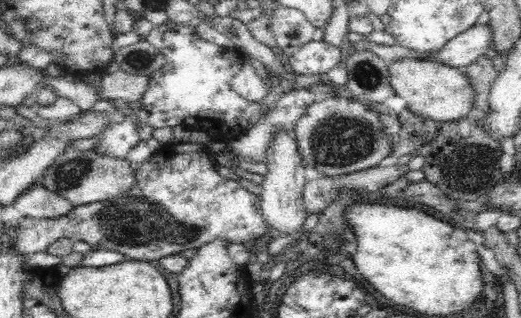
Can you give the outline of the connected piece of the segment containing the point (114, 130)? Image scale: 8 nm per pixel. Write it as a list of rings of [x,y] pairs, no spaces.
[[[167,22],[159,25],[153,32],[147,36],[146,41],[156,45],[156,47],[165,55],[166,63],[156,73],[149,78],[147,89],[141,96],[139,103],[141,108],[134,109],[134,114],[124,115],[111,100],[97,100],[86,113],[104,113],[109,125],[97,135],[99,143],[95,145],[94,151],[101,155],[109,157],[125,158],[131,147],[135,147],[140,141],[138,127],[139,125],[147,125],[153,130],[163,127],[175,127],[177,125],[186,126],[187,129],[207,132],[211,139],[219,139],[221,141],[231,141],[242,135],[251,125],[258,123],[263,111],[263,100],[260,102],[249,102],[243,98],[239,92],[233,91],[231,84],[232,79],[244,67],[243,58],[237,48],[218,47],[213,43],[204,41],[197,35],[183,35],[177,29],[175,24]]]

